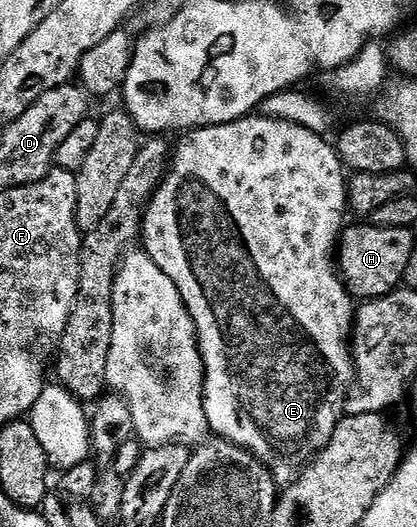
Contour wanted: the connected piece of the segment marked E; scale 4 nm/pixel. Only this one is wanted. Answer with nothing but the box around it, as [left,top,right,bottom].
[143,112,355,471]

